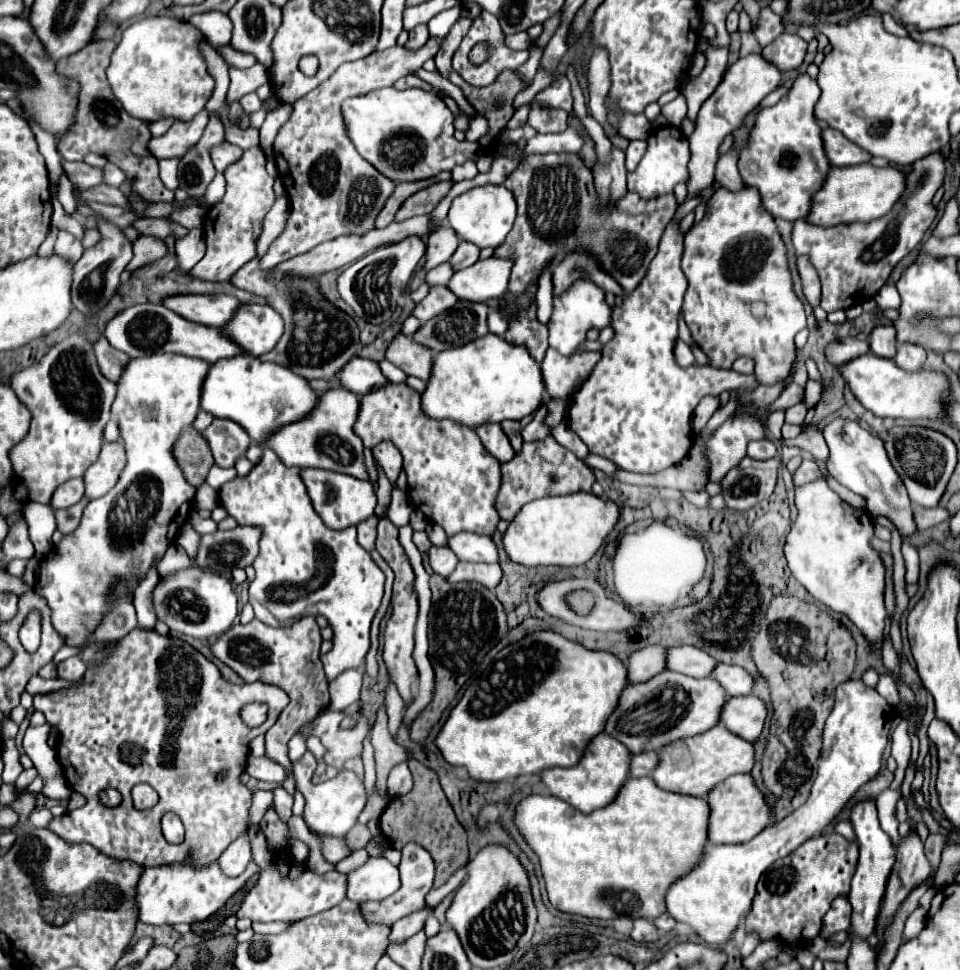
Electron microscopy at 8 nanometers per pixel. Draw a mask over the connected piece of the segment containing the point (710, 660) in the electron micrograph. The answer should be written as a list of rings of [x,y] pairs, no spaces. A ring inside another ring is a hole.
[[[672,647],[668,649],[668,669],[670,671],[678,671],[690,677],[710,677],[714,673],[714,665],[718,665],[718,661],[712,655],[706,655],[706,651],[698,649],[698,647]]]

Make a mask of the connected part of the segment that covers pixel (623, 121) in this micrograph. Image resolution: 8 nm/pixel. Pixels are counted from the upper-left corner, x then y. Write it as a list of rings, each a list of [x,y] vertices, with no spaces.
[[[620,115],[620,131],[626,139],[646,139],[652,131],[652,123],[646,115]]]

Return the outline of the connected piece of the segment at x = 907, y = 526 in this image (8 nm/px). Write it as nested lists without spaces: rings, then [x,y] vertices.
[[[838,417],[824,427],[824,439],[830,449],[830,457],[826,461],[830,475],[844,487],[862,495],[868,501],[868,511],[872,513],[872,517],[886,515],[888,519],[892,519],[892,523],[898,527],[900,533],[912,537],[916,527],[912,521],[910,499],[908,499],[902,479],[896,475],[896,471],[886,455],[884,441],[878,439],[868,429],[864,429],[858,421],[844,419],[844,417]]]

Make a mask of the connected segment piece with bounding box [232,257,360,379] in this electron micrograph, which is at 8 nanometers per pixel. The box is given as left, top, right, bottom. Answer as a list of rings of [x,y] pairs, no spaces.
[[[258,257],[250,259],[250,263],[242,265],[236,273],[232,283],[240,289],[258,293],[268,297],[268,305],[272,305],[286,321],[286,331],[276,345],[274,351],[262,355],[262,361],[282,363],[290,367],[290,371],[306,377],[306,379],[332,379],[338,371],[358,353],[360,339],[358,339],[358,325],[354,317],[338,311],[330,305],[306,279],[268,279],[262,269],[258,269]]]

